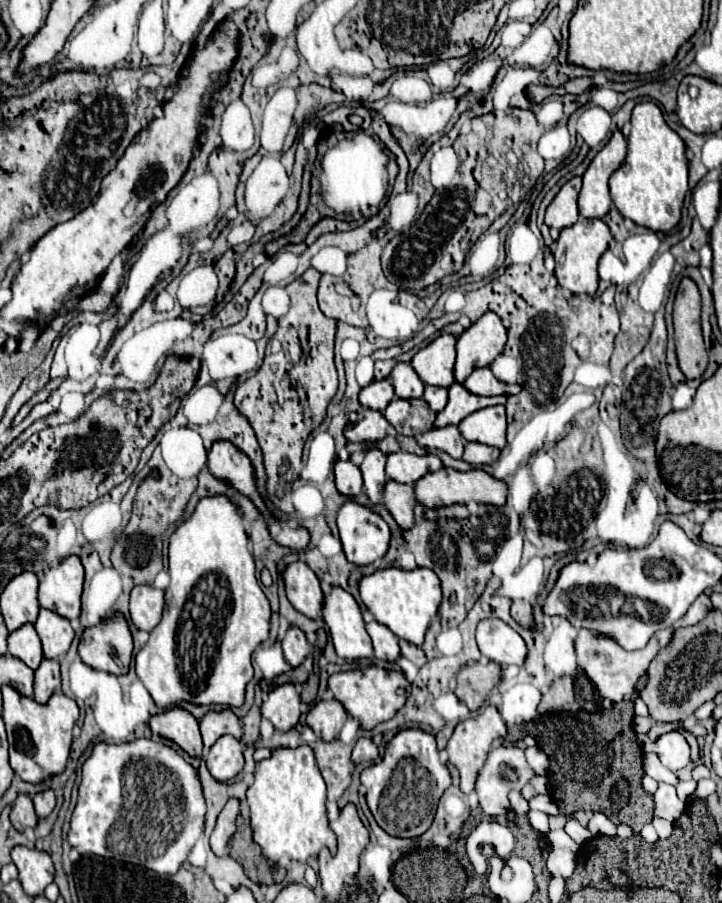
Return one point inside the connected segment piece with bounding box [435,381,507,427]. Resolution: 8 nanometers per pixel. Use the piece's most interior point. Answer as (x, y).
(461, 402)

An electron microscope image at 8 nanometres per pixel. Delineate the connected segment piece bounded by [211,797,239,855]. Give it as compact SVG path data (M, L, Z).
M231 797L225 809L219 813L217 825L211 833L211 849L215 855L227 855L227 841L235 833L235 817L239 815L239 801Z

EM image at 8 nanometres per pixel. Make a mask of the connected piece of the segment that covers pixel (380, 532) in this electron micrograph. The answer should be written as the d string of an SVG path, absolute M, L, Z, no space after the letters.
M347 501L337 513L337 527L343 551L355 565L373 563L389 549L389 525L365 505Z

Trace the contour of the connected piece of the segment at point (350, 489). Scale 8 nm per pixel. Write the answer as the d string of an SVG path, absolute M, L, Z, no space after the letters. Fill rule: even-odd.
M351 459L335 463L335 481L337 481L339 493L343 493L343 495L355 497L363 491L361 469Z

